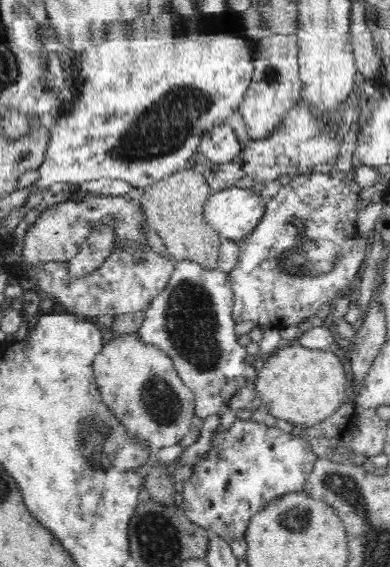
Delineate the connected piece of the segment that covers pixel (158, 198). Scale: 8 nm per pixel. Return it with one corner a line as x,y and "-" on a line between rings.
182,169
154,185
144,187
140,203
145,222
159,234
176,263
193,261
203,269
218,268
221,236
204,217
204,206
210,195
206,178
191,169

